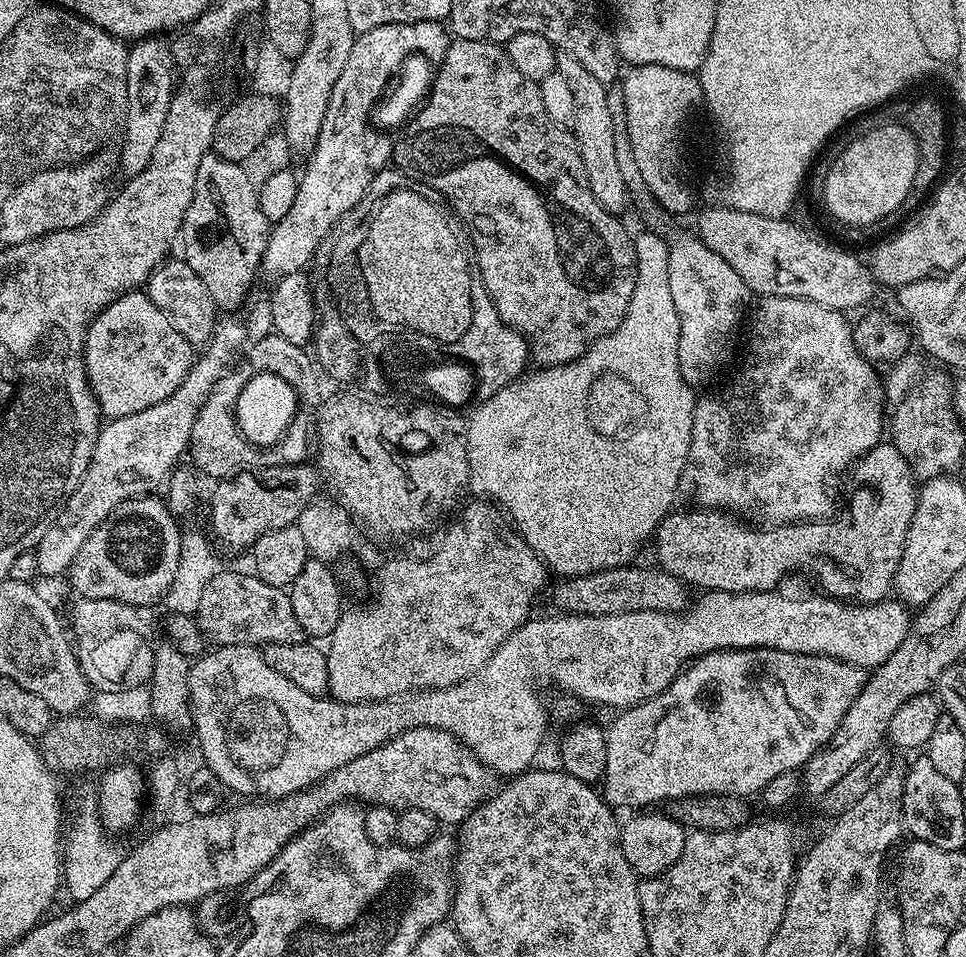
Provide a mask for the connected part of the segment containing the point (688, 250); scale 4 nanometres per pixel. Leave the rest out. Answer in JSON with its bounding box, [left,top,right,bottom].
[667,234,750,388]

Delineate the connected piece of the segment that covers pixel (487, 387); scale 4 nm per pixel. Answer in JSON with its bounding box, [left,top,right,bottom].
[458,283,530,400]

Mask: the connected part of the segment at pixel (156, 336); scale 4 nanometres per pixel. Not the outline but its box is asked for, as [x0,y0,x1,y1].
[84,291,194,420]

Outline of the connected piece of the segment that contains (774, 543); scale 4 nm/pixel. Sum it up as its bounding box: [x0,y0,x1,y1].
[654,442,918,604]

